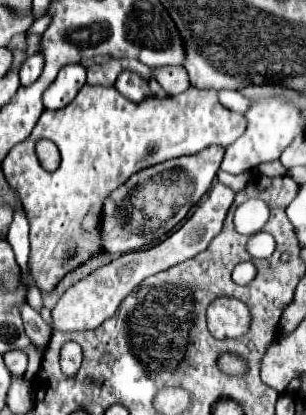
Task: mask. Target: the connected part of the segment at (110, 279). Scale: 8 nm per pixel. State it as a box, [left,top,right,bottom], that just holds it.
[53,183,235,331]

